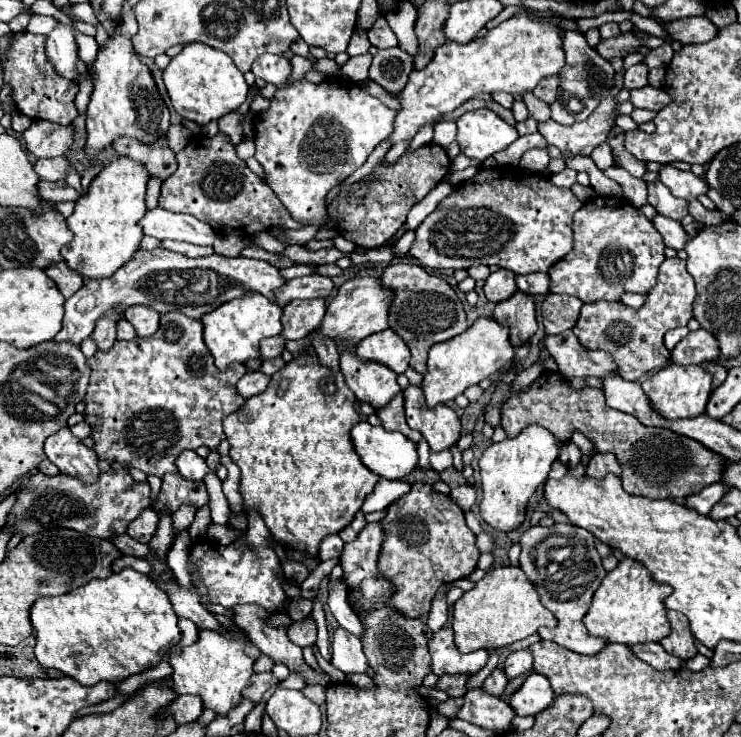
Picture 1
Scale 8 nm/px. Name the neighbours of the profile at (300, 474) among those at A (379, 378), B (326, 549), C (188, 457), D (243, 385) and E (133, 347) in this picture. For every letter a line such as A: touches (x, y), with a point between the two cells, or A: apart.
A: touches (348, 386)
B: touches (322, 540)
C: apart
D: touches (261, 391)
E: touches (227, 415)

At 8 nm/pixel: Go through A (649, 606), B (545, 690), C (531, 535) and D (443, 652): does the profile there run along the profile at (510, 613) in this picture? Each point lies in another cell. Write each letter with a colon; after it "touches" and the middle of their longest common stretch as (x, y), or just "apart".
A: apart
B: apart
C: touches (534, 587)
D: touches (461, 651)

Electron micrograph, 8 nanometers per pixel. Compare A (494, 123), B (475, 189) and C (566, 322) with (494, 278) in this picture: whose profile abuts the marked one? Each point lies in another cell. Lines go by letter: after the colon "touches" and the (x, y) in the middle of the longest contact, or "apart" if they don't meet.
A: apart
B: touches (508, 269)
C: apart

